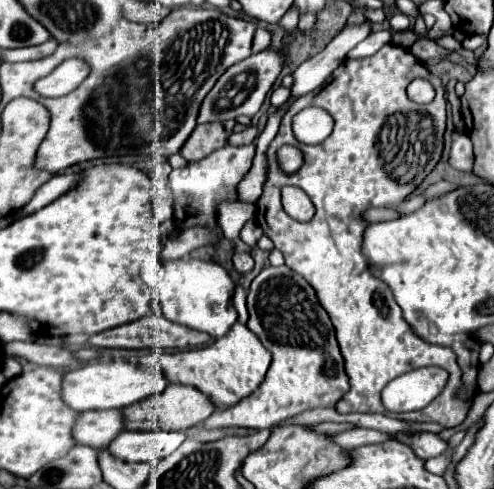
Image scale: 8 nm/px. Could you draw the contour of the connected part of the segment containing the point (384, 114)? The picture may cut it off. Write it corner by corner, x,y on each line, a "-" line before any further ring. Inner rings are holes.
386,44
376,54
368,56
368,58
344,60
332,72
330,80
326,80
326,84
322,88
318,88
318,92
310,92
306,96
300,96
290,106
286,116
282,118
280,130
278,130
276,138
270,142
270,146
266,150
268,174
266,174
266,182
264,182
264,192
262,192
262,196
256,204
256,208
258,208
256,210
256,220
262,226
264,234
274,242
276,250
280,250
284,254
286,266
290,270
298,272
300,276
304,276
306,282
312,288
316,288
320,304
324,306
324,310
332,318
332,324
336,328
336,338
338,338
342,356
346,360
346,374
350,378
350,390
334,406
336,412
340,412
340,414
380,412
380,414
386,414
386,416
392,416
392,418
398,418
398,420
406,420
406,422
436,422
444,428
452,428
452,426
458,426
466,418
466,412
472,404
472,400
456,400
456,396
454,396
454,392
460,388
460,376
462,376
462,372
456,364
456,354
450,348
426,344
424,340
420,340
418,336
412,334
408,322
402,318
402,310
396,304
390,288
382,280
374,278
368,272
364,256
360,252
362,232
366,228
366,224
360,220
360,214
366,208
372,208
372,206
398,204
408,194
412,194
416,190
416,186
426,178
426,174
430,174
430,170
440,160
444,128
446,128
446,92
444,92
444,86
442,86
440,78
436,78
424,66
424,62
420,62
416,56
412,56
410,50
406,50
402,46
-
414,78
426,78
426,80
432,82
432,86
436,86
436,98
430,104
416,104
406,96
406,86
-
306,106
322,106
334,118
332,134
324,142
314,144
314,146
298,142
294,132
292,132
292,118
-
284,144
296,144
306,154
306,164
292,176
276,174
276,150
-
284,186
298,186
310,196
310,200
316,208
316,214
314,214
312,220
298,222
298,220
290,218
284,212
282,202
280,202
280,192
282,192
-
422,366
440,366
440,368
444,368
450,374
446,388
430,402
428,408
422,408
422,410
416,410
416,412
410,412
410,414
388,412
382,406
382,400
380,400
382,388
390,380
394,380
396,376
406,374
406,372
416,370
416,368
422,368

